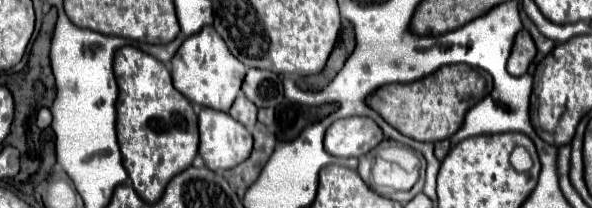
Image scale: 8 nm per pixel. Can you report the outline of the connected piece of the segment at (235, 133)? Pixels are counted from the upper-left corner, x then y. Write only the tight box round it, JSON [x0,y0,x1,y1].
[200,107,252,171]

